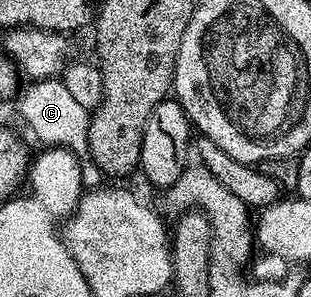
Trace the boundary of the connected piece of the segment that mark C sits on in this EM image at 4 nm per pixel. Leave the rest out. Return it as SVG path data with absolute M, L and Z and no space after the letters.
M61 78L39 79L30 81L21 88L17 96L18 115L26 122L26 127L46 147L62 147L71 151L81 161L80 177L82 186L86 189L98 189L103 186L102 171L87 157L88 155L88 125L91 112L84 109L84 105L76 102L76 97L68 93Z

